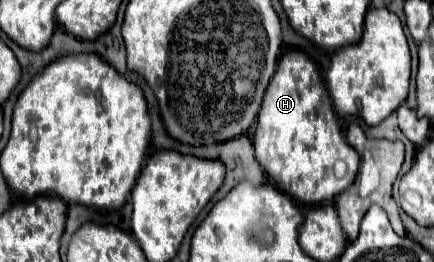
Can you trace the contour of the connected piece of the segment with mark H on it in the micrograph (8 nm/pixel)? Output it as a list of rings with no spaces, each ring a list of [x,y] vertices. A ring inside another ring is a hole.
[[[291,50],[279,60],[279,68],[263,96],[253,146],[259,164],[277,188],[305,204],[333,200],[353,184],[359,168],[359,154],[341,134],[317,66],[299,50]]]

